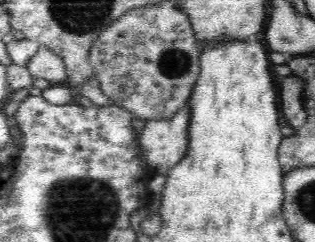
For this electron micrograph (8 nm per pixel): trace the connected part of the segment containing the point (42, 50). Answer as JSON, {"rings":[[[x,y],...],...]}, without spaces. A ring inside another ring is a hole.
{"rings":[[[40,45],[39,50],[28,60],[27,66],[33,78],[40,84],[57,84],[66,78],[65,63],[49,47]]]}

